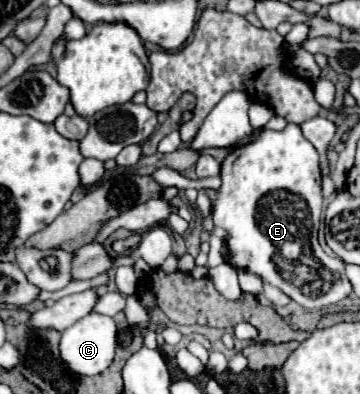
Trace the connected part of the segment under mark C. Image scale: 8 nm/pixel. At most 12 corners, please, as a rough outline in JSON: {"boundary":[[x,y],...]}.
{"boundary":[[88,314],[62,332],[60,358],[74,376],[112,364],[116,322]]}

